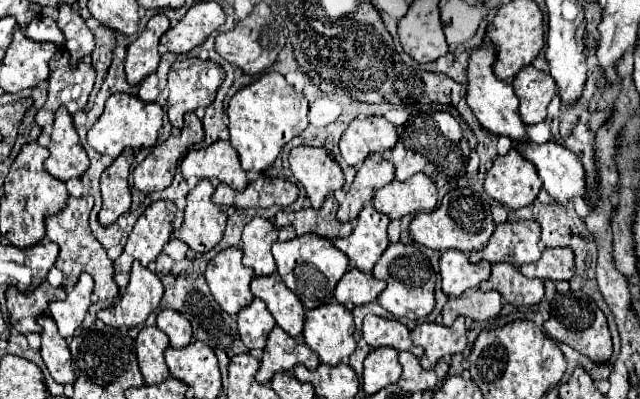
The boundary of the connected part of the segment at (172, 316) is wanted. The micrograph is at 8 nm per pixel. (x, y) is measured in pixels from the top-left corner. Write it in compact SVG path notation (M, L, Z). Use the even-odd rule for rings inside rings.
M162 311L158 313L158 329L170 337L172 347L186 347L192 341L190 321L182 317L178 311Z

